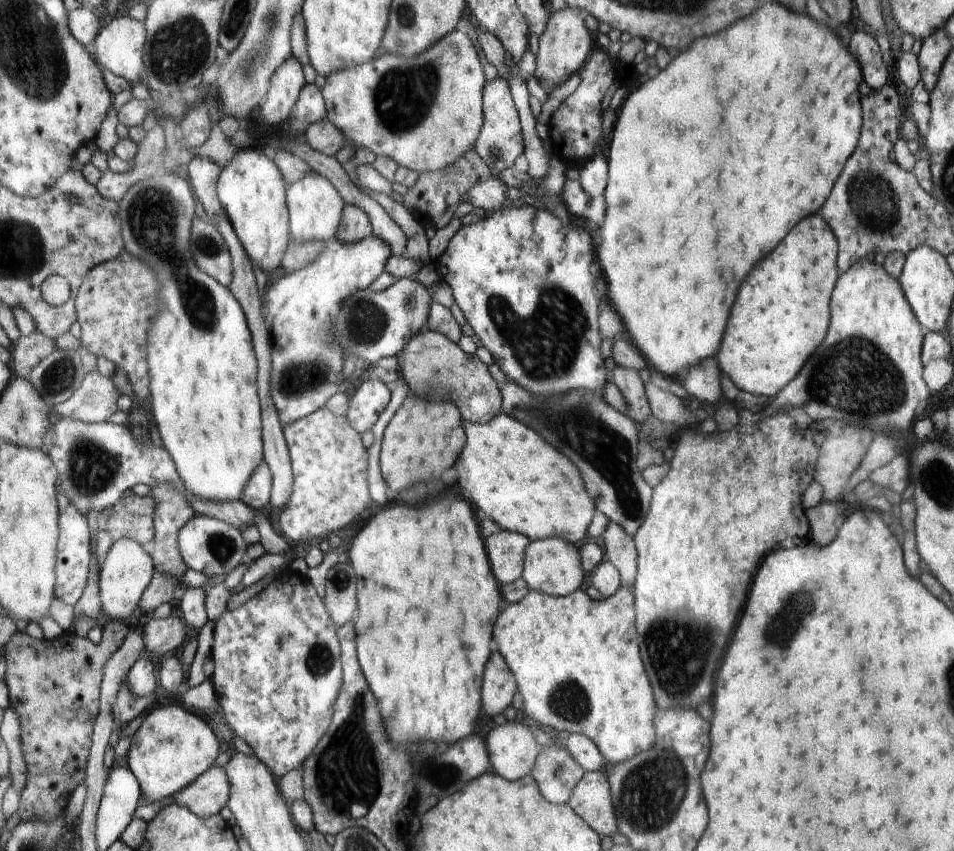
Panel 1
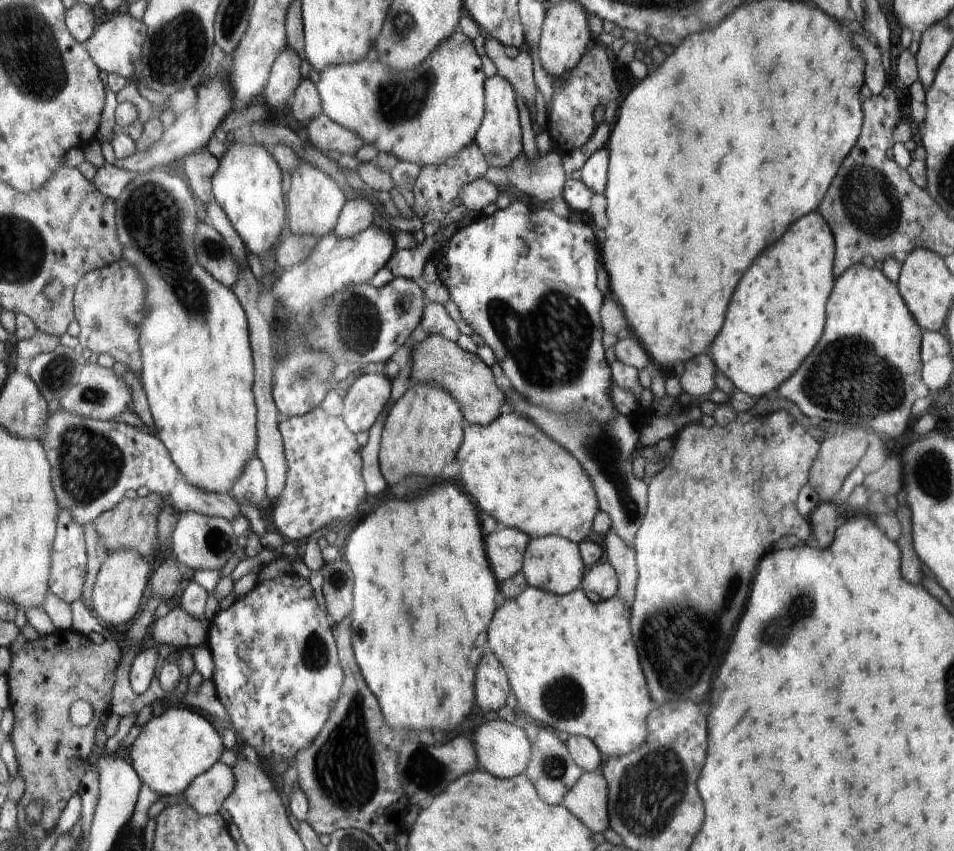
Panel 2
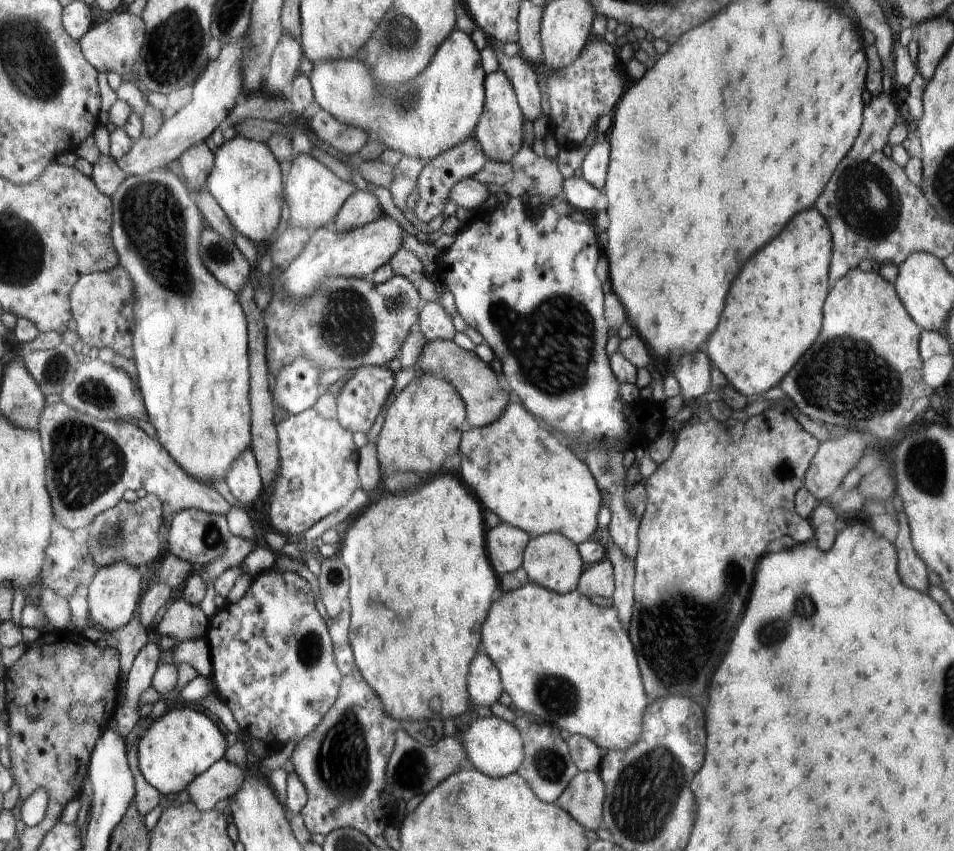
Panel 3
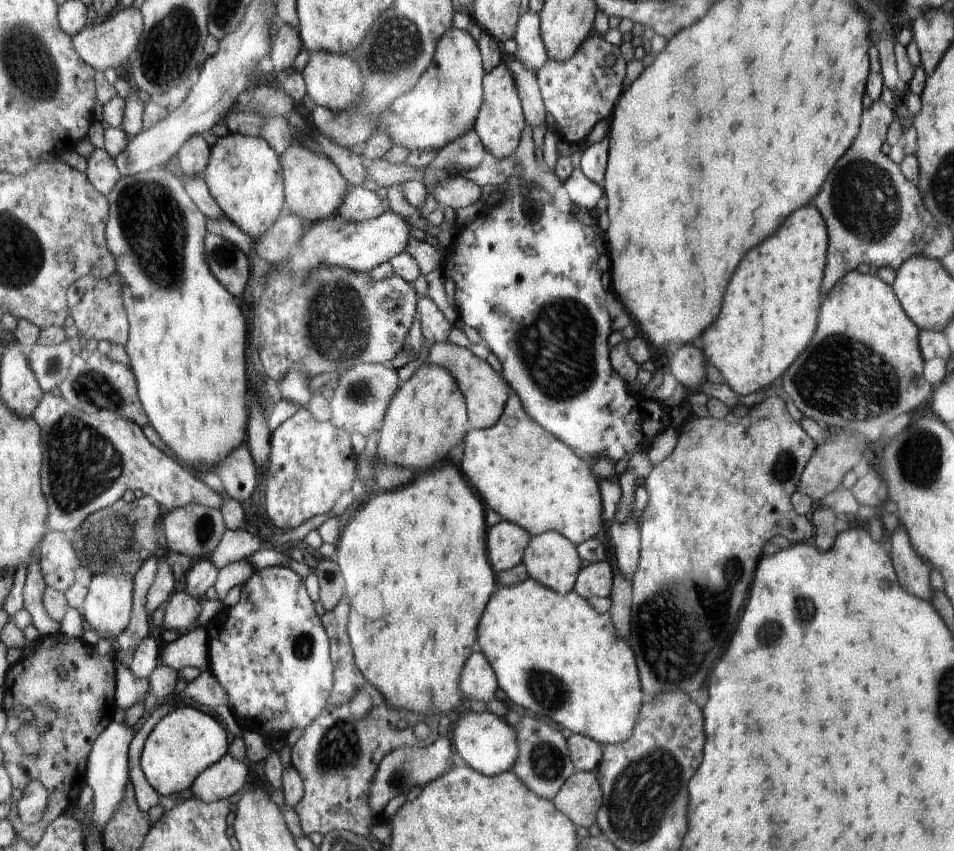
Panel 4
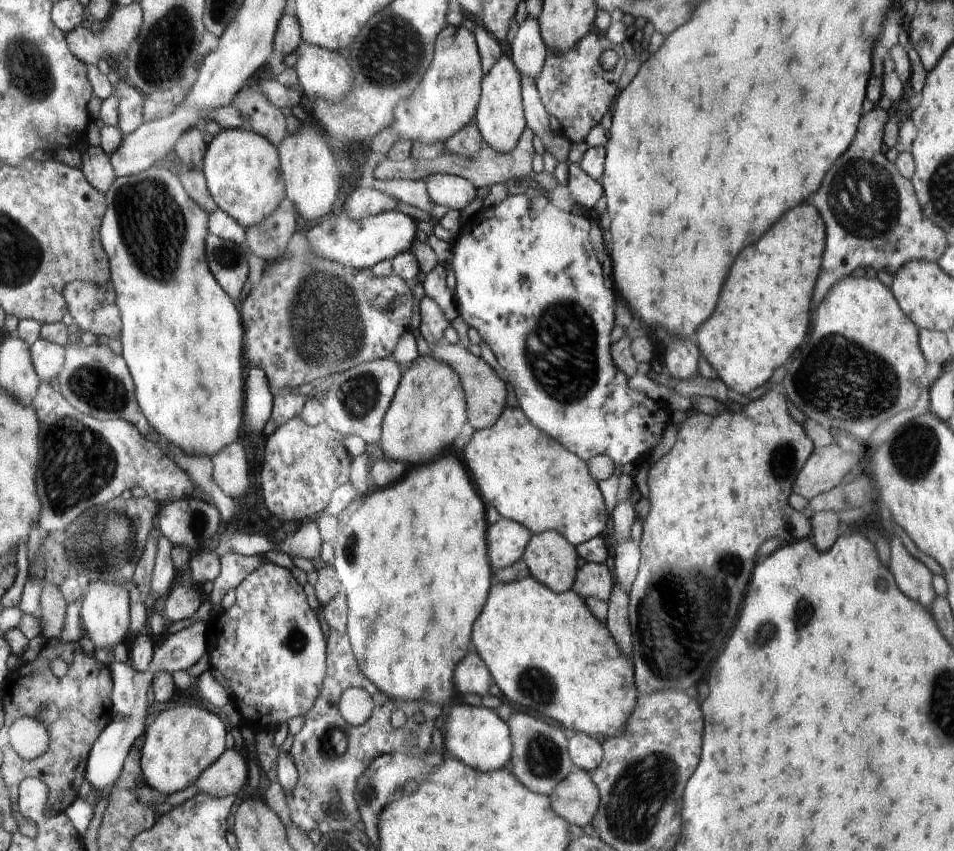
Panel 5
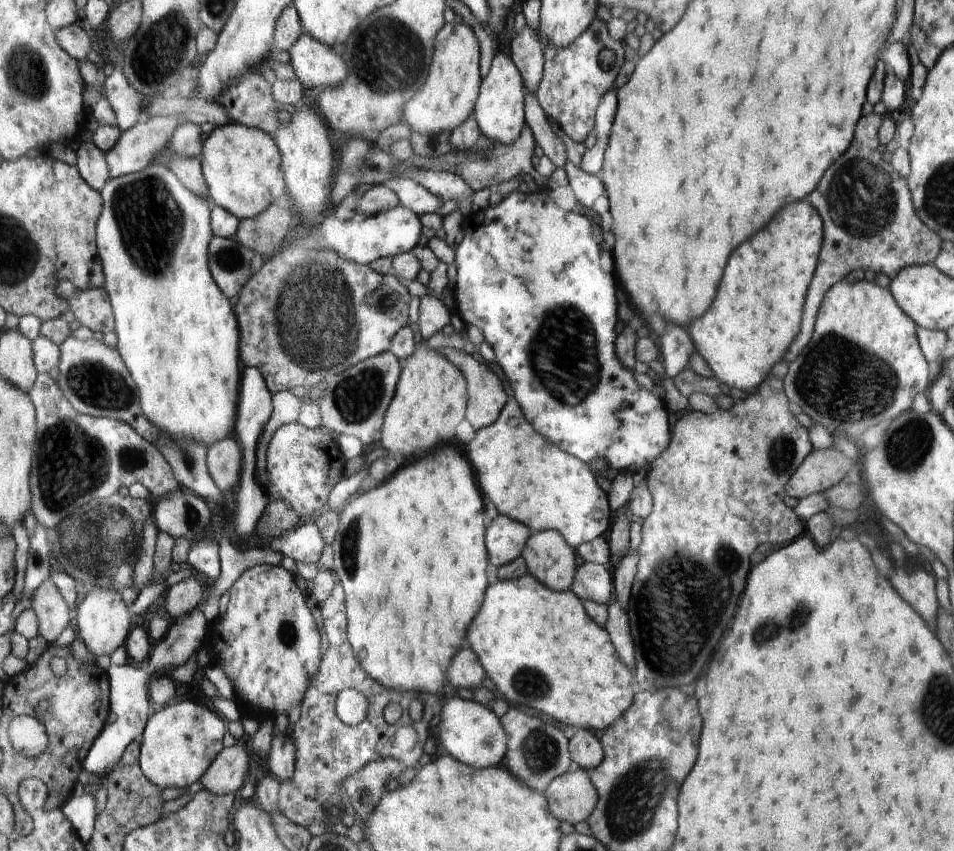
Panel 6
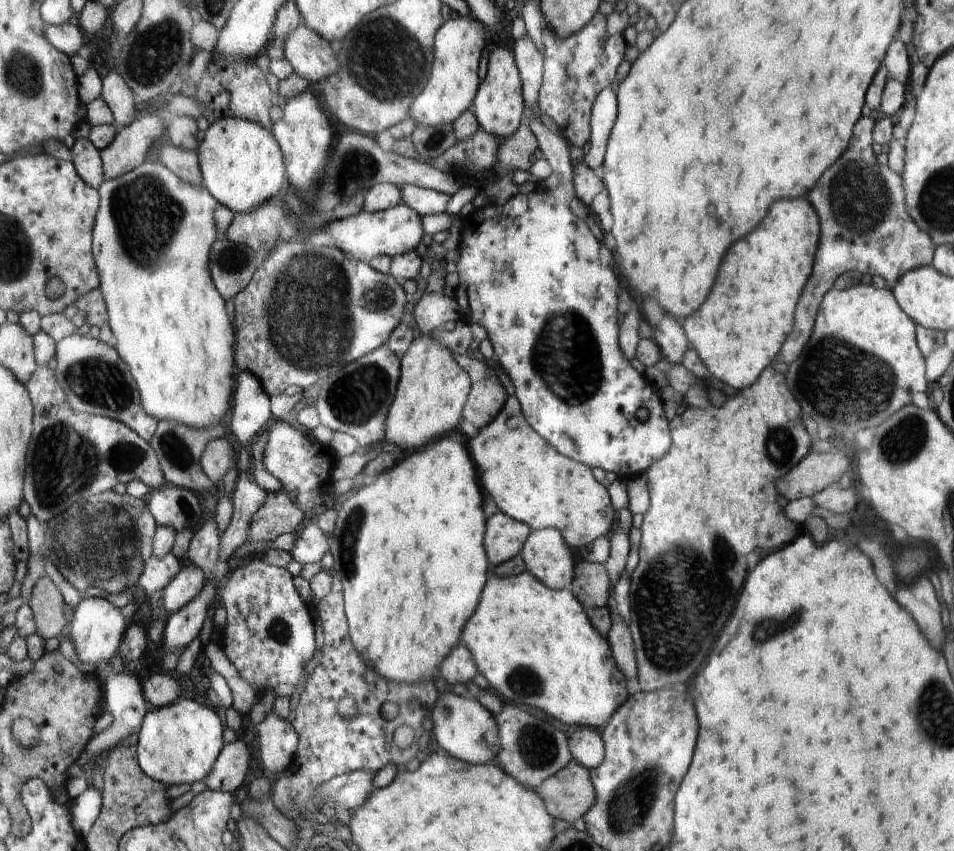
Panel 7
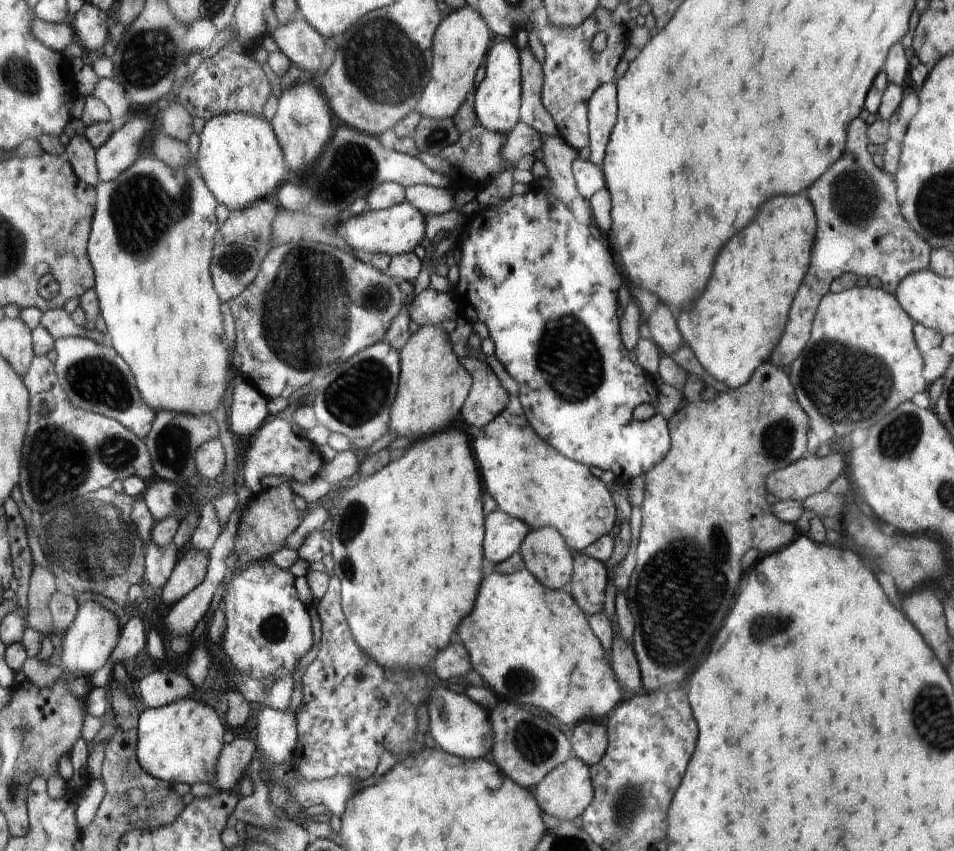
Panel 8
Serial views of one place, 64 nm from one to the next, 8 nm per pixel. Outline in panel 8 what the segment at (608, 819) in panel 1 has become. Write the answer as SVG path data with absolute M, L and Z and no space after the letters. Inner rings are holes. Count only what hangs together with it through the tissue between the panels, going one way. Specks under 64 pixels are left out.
M575 755L552 769L534 788L544 812L556 816L561 821L573 821L576 816L582 815L595 798L594 784L591 782L591 776L588 776L588 768Z

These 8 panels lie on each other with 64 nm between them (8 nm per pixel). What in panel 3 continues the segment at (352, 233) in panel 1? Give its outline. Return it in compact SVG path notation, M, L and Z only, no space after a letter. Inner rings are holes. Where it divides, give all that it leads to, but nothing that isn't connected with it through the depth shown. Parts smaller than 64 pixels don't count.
M357 190L339 210L335 222L336 230L343 233L375 221L380 217L380 207L372 194Z

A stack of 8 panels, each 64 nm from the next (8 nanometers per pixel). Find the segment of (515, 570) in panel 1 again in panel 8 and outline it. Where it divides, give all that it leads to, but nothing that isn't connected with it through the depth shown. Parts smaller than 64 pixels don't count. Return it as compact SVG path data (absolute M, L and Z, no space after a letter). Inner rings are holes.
M500 510L488 514L488 542L484 542L484 550L488 550L490 562L504 562L512 554L521 550L521 546L531 532L522 520L516 520Z

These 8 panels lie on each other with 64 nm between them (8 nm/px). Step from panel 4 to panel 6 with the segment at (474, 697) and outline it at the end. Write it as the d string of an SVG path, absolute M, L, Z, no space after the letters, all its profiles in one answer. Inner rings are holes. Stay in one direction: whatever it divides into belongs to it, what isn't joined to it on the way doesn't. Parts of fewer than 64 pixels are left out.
M470 648L460 650L456 654L456 662L452 662L452 670L448 670L448 680L454 688L478 688L486 678L484 668L480 666L476 654Z

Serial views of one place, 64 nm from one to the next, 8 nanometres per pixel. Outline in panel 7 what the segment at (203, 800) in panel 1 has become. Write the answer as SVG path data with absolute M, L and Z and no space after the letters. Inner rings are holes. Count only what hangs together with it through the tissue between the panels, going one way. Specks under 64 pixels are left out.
M236 740L225 745L215 768L204 781L208 788L225 793L237 793L248 772L250 752L244 742Z

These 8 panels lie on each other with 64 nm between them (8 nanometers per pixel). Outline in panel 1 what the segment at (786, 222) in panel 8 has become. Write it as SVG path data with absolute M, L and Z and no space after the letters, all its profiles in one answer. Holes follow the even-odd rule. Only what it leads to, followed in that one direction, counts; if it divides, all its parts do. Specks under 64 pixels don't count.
M820 214L804 218L752 270L752 278L740 286L740 298L732 306L732 322L728 322L728 334L724 334L724 346L718 354L720 368L740 391L774 398L798 376L806 360L824 340L830 324L830 294L838 280L836 240Z

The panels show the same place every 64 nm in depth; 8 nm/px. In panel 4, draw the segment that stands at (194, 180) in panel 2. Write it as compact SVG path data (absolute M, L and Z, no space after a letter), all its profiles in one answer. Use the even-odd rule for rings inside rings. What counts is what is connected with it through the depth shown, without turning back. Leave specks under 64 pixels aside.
M202 135L188 141L178 154L183 172L191 179L205 178L212 158L212 151L213 147Z

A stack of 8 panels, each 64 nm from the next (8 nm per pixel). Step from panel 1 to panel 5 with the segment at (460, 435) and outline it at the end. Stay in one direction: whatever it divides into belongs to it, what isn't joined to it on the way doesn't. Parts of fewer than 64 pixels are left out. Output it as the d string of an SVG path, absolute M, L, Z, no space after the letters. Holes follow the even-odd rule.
M431 355L419 356L416 361L406 365L406 369L408 370L404 372L403 381L384 418L383 438L376 445L376 452L386 454L390 460L418 464L432 460L452 446L454 438L460 434L462 426L468 420L467 396L456 371Z

